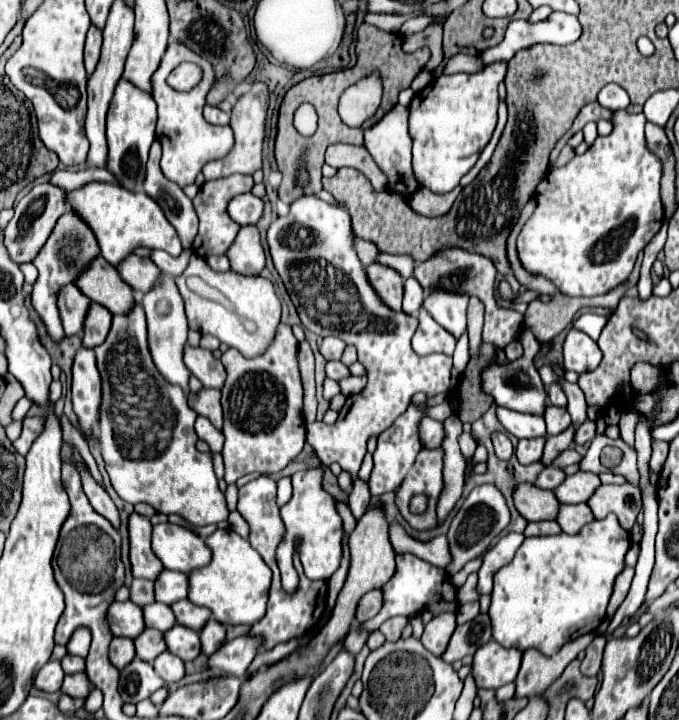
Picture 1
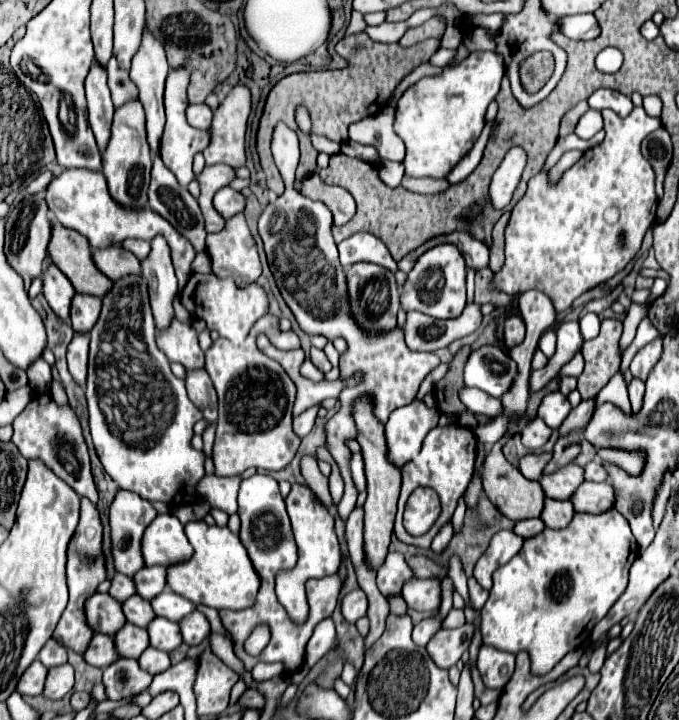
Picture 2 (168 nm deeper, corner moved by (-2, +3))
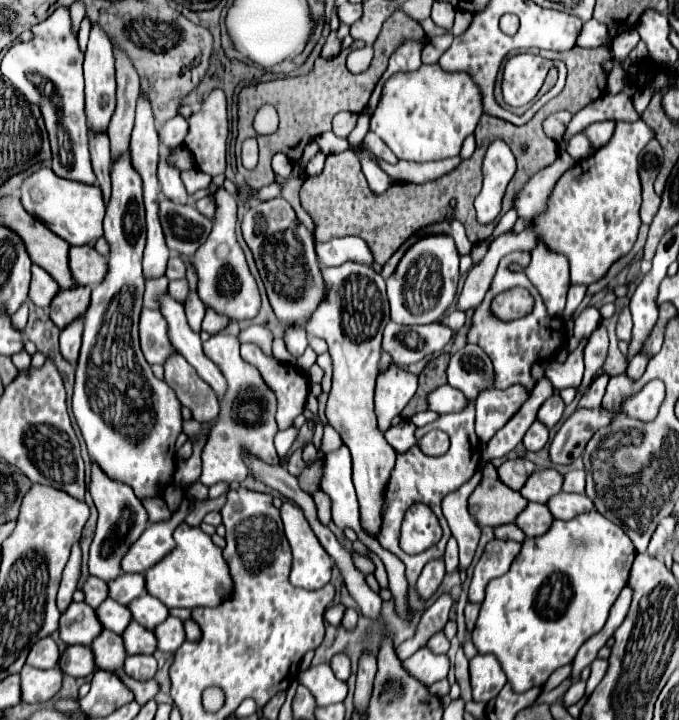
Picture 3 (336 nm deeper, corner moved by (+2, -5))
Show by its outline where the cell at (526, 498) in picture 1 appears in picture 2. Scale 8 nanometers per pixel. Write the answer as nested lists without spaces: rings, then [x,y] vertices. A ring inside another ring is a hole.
[[[578,352],[571,361],[565,364],[558,375],[551,380],[551,382],[544,387],[542,390],[534,394],[528,402],[525,415],[522,419],[514,426],[508,428],[505,435],[492,446],[492,452],[486,456],[486,464],[484,464],[484,472],[482,472],[482,480],[484,480],[484,494],[488,496],[488,500],[498,508],[500,514],[504,514],[506,518],[518,522],[518,520],[526,520],[526,518],[538,518],[538,514],[542,512],[542,506],[544,506],[544,492],[542,492],[542,486],[538,482],[532,482],[532,480],[526,480],[518,470],[516,466],[512,466],[502,452],[502,448],[506,442],[516,433],[519,433],[528,423],[529,419],[533,419],[537,416],[537,409],[543,399],[543,397],[551,392],[558,390],[559,378],[562,375],[568,375],[570,373],[583,372],[584,369],[584,358],[581,352]]]

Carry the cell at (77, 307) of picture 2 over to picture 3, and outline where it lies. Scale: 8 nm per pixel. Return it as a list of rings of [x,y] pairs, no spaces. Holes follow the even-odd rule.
[[[76,286],[74,290],[60,290],[58,298],[50,306],[52,322],[64,330],[78,318],[84,318],[90,306],[90,286]]]

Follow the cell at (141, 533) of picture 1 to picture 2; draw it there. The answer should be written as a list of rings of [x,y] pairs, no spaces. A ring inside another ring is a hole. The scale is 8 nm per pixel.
[[[118,490],[112,504],[110,504],[110,544],[112,544],[112,558],[114,558],[114,568],[120,574],[134,576],[142,566],[142,552],[140,552],[140,540],[146,530],[146,526],[156,518],[156,510],[150,502],[144,498],[138,498],[138,494],[132,494],[130,490]]]

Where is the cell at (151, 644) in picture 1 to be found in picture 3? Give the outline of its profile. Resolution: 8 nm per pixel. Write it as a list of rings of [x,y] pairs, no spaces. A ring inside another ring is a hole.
[[[104,630],[102,636],[98,636],[92,646],[96,666],[102,670],[122,670],[126,660],[126,648],[120,634],[114,634],[112,630]]]

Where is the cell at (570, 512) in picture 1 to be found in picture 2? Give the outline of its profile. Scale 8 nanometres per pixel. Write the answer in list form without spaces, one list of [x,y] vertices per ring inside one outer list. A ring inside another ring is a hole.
[[[546,498],[544,510],[540,514],[546,528],[566,528],[572,516],[574,516],[574,508],[568,500],[562,502],[562,500],[550,500],[550,498]]]

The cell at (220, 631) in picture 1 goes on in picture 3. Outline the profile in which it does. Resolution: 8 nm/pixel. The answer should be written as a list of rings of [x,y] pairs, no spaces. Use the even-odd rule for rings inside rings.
[[[170,616],[166,622],[162,622],[162,626],[158,626],[154,632],[158,638],[158,650],[162,650],[162,652],[176,652],[186,642],[184,622],[174,616]]]

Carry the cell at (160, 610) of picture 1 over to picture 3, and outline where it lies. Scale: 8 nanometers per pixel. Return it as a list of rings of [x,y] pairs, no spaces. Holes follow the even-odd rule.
[[[110,598],[106,602],[102,602],[100,608],[96,608],[96,614],[98,614],[102,626],[106,630],[116,632],[116,634],[122,634],[128,628],[128,624],[132,622],[130,610],[126,606],[122,606],[122,604],[110,600]]]

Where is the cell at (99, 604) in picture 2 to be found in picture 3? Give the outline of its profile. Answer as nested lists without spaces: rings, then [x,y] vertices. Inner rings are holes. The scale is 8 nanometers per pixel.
[[[72,602],[66,614],[60,618],[60,638],[66,644],[86,644],[90,646],[94,638],[102,634],[104,626],[100,624],[96,610],[86,602]]]

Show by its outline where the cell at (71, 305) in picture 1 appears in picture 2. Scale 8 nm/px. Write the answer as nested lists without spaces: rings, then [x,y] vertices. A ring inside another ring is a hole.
[[[48,264],[42,274],[42,294],[48,300],[50,308],[64,320],[70,320],[70,300],[76,294],[70,280],[54,266]]]

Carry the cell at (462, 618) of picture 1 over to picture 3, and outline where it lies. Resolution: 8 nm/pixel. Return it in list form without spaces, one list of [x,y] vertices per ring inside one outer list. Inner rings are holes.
[[[444,630],[436,632],[436,634],[428,640],[428,644],[430,644],[430,650],[434,650],[436,654],[446,654],[446,652],[450,650],[450,640],[446,638]]]

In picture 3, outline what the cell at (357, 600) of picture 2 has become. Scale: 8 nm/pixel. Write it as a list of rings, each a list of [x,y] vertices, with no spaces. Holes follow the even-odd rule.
[[[334,604],[326,610],[326,620],[334,626],[340,626],[342,624],[342,618],[344,618],[344,612],[346,612],[346,606],[344,604]]]

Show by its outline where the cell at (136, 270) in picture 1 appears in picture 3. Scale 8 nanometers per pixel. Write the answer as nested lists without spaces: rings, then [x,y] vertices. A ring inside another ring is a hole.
[[[94,246],[70,248],[70,270],[80,286],[98,286],[108,272],[108,260]]]

